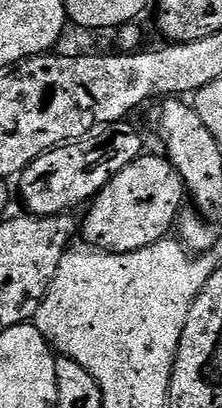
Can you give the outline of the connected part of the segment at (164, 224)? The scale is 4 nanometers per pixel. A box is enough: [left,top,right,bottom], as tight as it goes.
[83,152,187,254]

